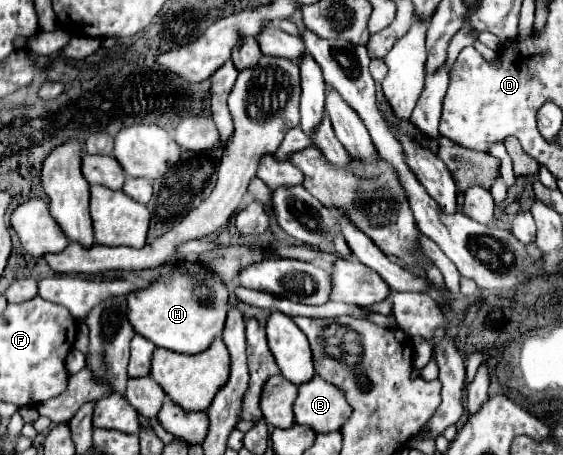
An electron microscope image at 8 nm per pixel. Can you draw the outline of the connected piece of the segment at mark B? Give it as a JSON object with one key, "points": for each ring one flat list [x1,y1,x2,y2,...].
{"points":[[318,375,298,385,294,401,294,419,302,425,312,427,316,433,328,433,340,429,350,417,352,407,346,403,342,391,332,387]]}

